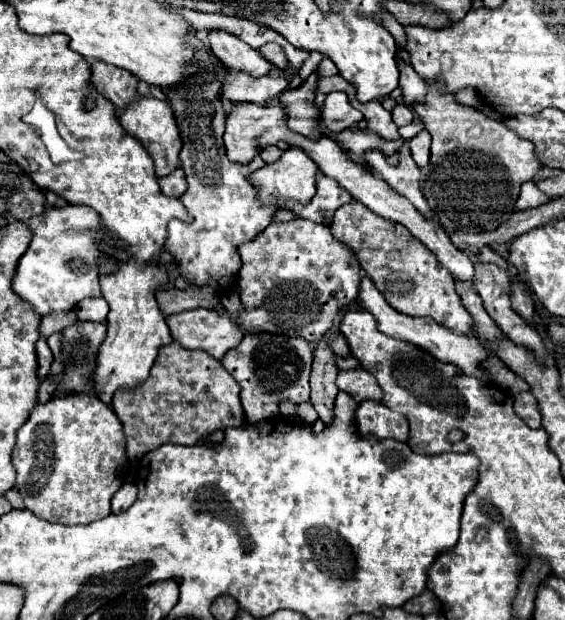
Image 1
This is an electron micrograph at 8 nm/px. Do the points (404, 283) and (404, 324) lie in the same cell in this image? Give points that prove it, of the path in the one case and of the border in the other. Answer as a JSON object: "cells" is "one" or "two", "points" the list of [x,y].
{"cells":"two","points":[[377,288],[384,294],[389,305],[392,305],[393,309],[399,311],[399,313],[413,317],[431,317],[432,319]]}

